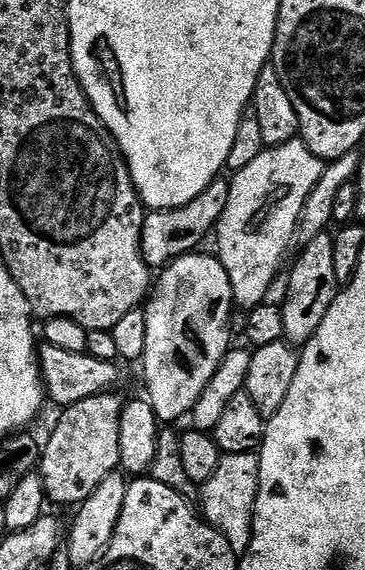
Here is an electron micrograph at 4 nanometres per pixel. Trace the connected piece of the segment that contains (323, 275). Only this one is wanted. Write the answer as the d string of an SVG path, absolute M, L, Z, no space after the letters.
M323 233L320 237L312 237L312 241L301 244L302 252L290 271L290 280L286 283L286 300L280 306L284 313L284 338L287 343L301 349L320 329L320 321L324 321L324 313L338 296L340 284L336 277L334 235Z

